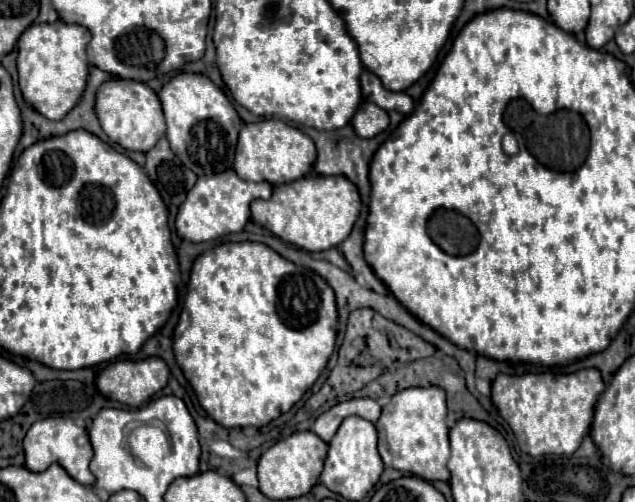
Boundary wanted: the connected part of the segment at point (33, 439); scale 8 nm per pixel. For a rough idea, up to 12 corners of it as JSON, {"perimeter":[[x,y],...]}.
{"perimeter":[[68,419],[36,421],[24,437],[26,469],[52,463],[82,485],[94,451],[88,431]]}

